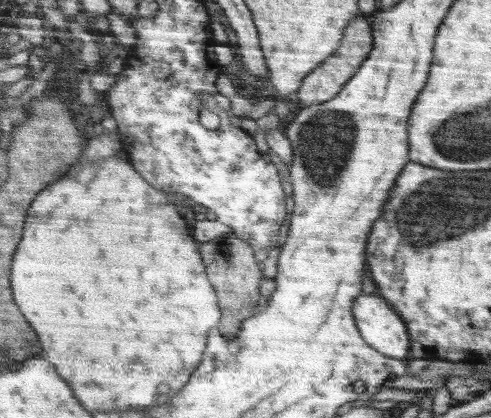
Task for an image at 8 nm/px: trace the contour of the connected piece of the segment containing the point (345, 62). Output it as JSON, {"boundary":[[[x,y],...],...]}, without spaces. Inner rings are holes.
{"boundary":[[[361,16],[356,18],[356,22],[352,22],[352,26],[348,26],[348,30],[344,30],[344,46],[340,46],[338,54],[328,58],[328,62],[324,62],[324,66],[320,66],[320,70],[316,70],[316,74],[308,74],[308,78],[304,78],[304,86],[300,86],[300,90],[298,90],[298,98],[304,106],[330,101],[342,90],[344,84],[352,78],[352,74],[358,70],[362,60],[366,60],[368,52],[372,50],[373,37],[370,34],[370,28],[371,26],[368,26],[364,16]]]}

